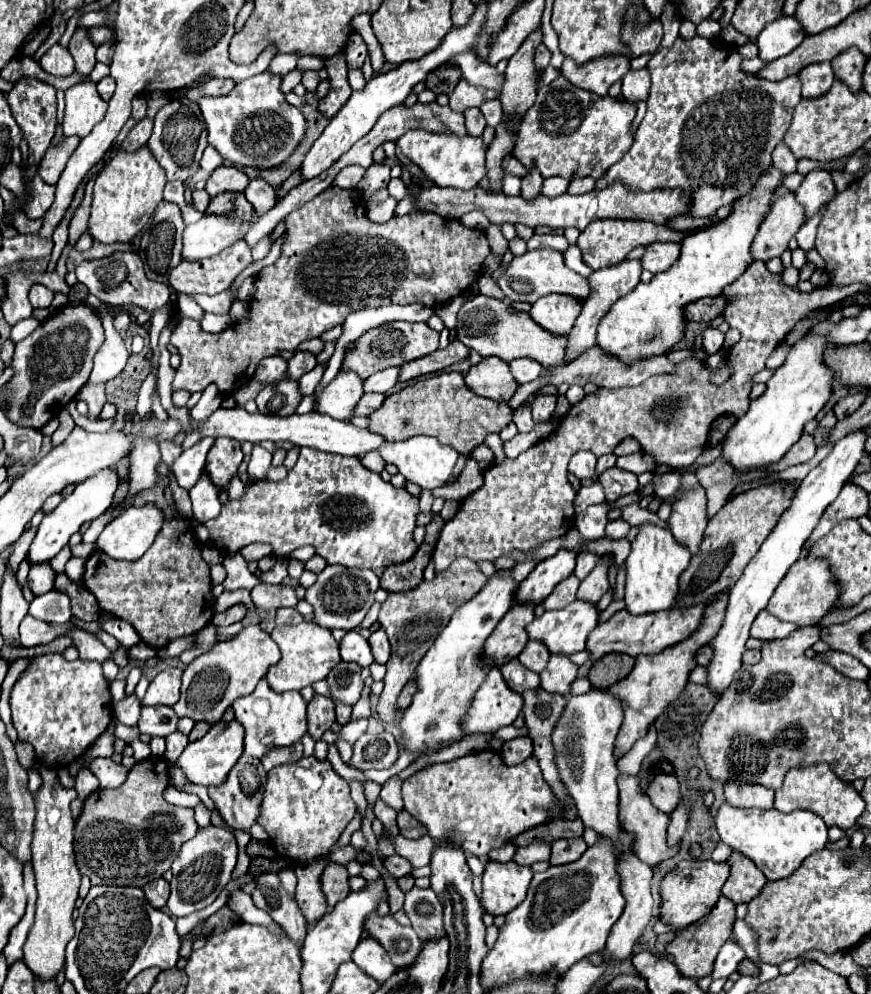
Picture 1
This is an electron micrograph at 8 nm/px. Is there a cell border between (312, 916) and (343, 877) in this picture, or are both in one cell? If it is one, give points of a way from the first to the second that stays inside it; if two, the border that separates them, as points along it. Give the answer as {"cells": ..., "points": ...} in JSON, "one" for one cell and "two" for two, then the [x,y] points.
{"cells":"two","points":[[329,861],[328,864],[325,866],[325,869],[323,870],[323,873],[320,877],[321,890],[325,895],[329,910]]}

